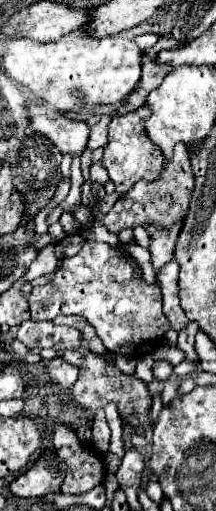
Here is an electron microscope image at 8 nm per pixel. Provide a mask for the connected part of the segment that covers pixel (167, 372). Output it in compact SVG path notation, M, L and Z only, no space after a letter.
M158 360L158 362L154 362L154 366L152 366L154 376L160 378L160 380L170 378L170 376L172 376L172 370L174 370L174 366L172 366L168 360Z

